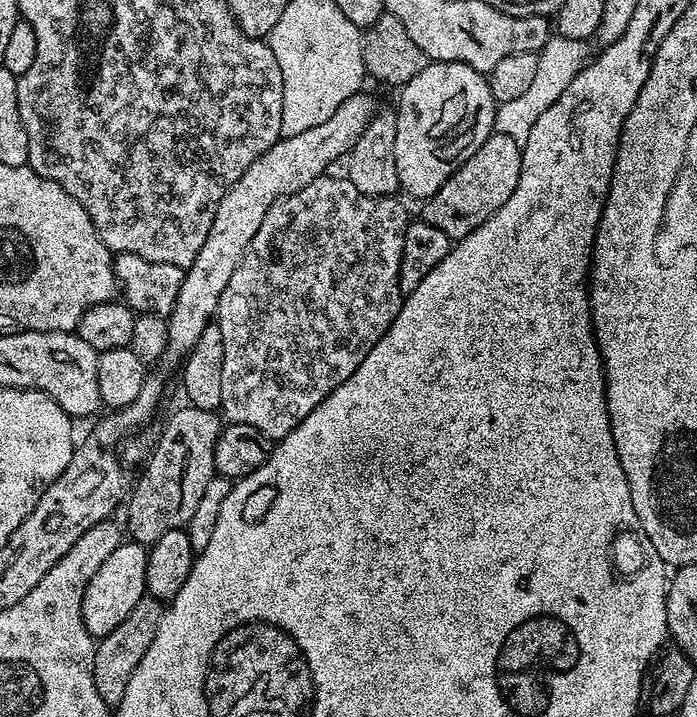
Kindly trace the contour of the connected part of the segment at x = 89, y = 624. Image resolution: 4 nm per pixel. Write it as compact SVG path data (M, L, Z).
M122 542L102 567L94 573L94 578L86 586L86 594L82 598L82 622L93 638L110 634L124 621L126 614L138 606L144 597L144 583L146 582L146 558L148 548L135 542Z

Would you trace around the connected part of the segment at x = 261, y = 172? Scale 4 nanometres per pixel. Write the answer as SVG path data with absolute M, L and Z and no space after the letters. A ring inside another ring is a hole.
M367 90L356 92L322 126L314 126L302 134L284 136L266 154L262 154L234 182L234 186L222 198L218 210L214 214L214 222L210 222L210 234L206 234L206 242L202 242L202 250L198 250L198 258L187 268L184 281L178 290L178 298L172 311L166 317L168 341L165 342L164 353L159 363L172 368L181 363L188 351L198 342L198 334L213 323L216 307L222 298L222 290L226 290L226 282L230 282L230 274L238 270L242 258L246 254L246 246L250 246L250 238L262 226L262 218L266 218L266 210L274 206L285 196L302 190L311 180L325 175L336 159L347 157L354 142L362 138L362 130L372 121L378 111L378 103Z

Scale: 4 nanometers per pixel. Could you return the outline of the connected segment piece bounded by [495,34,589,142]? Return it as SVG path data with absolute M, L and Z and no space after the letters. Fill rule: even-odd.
M549 35L548 41L538 53L538 70L532 85L517 99L497 104L495 131L523 142L534 127L534 122L538 122L538 117L545 110L550 110L550 106L554 106L558 98L562 98L562 90L566 90L566 86L570 86L570 82L574 82L574 78L584 68L588 47L583 40Z

